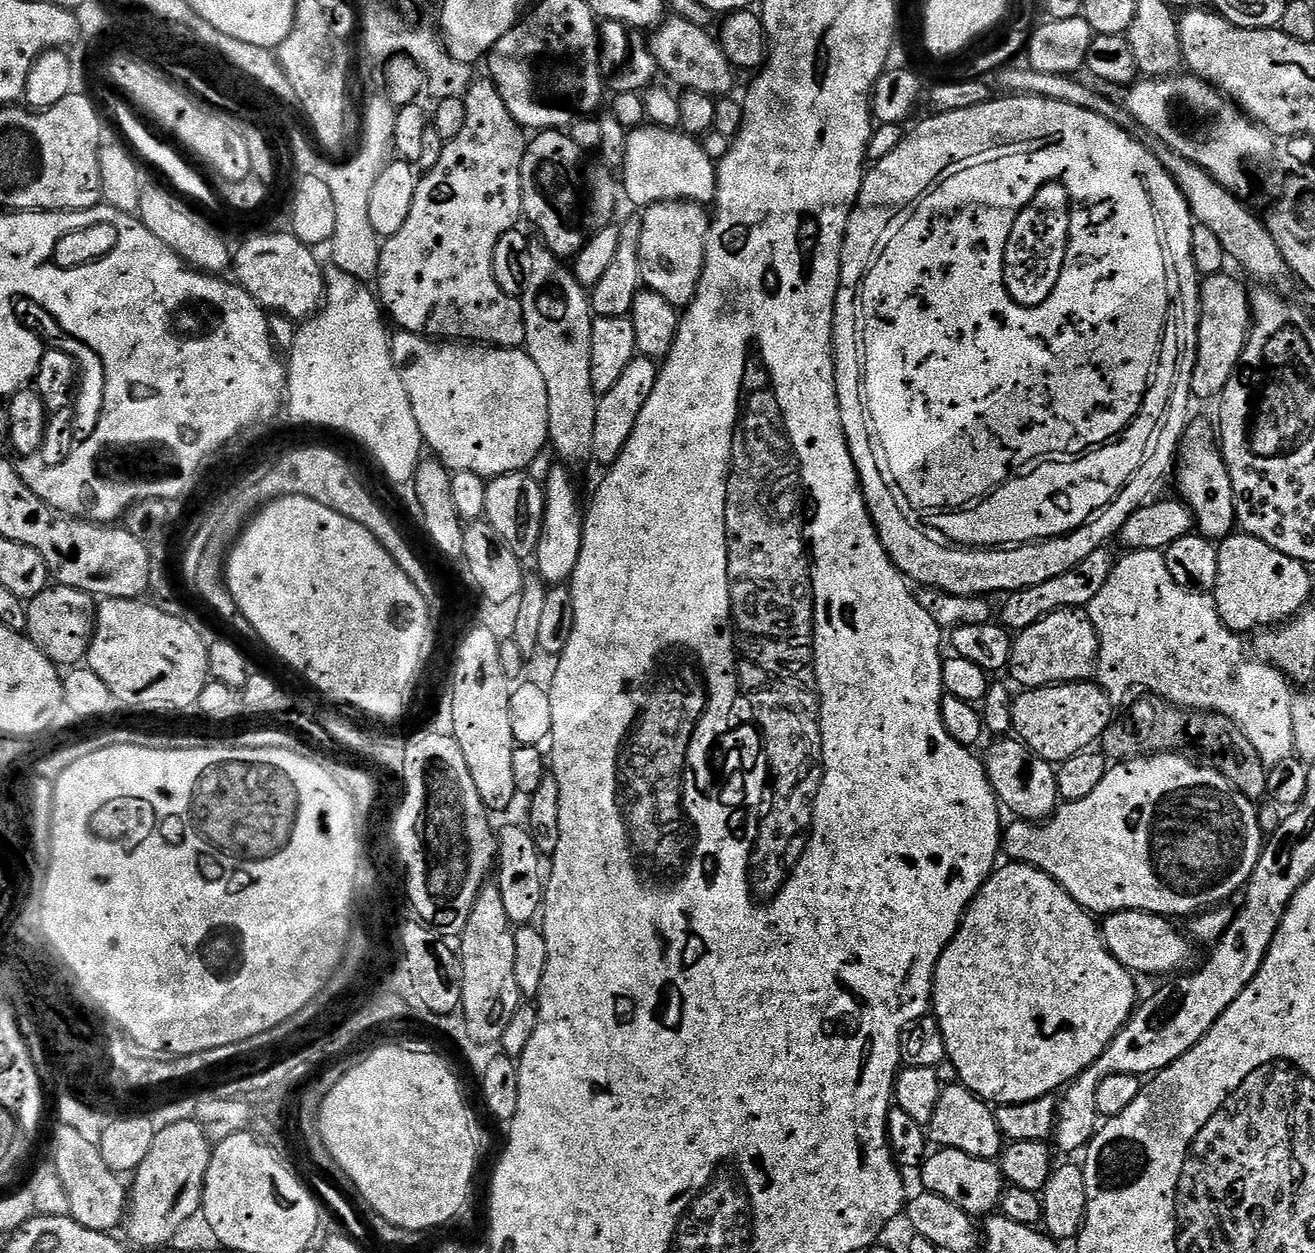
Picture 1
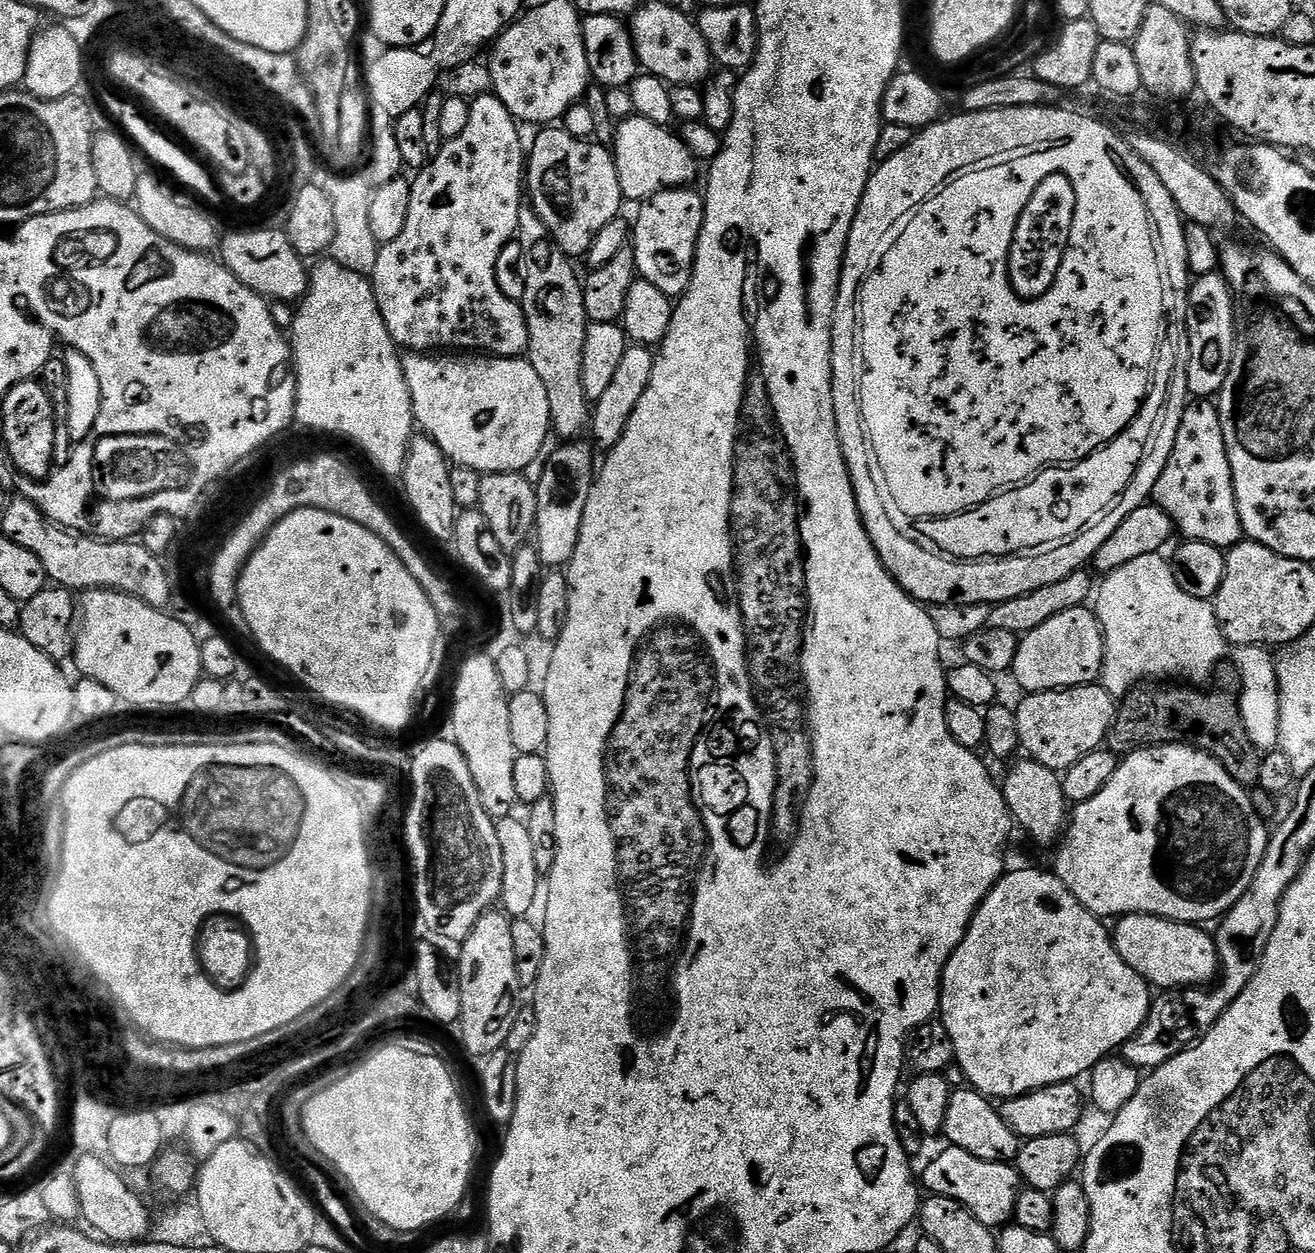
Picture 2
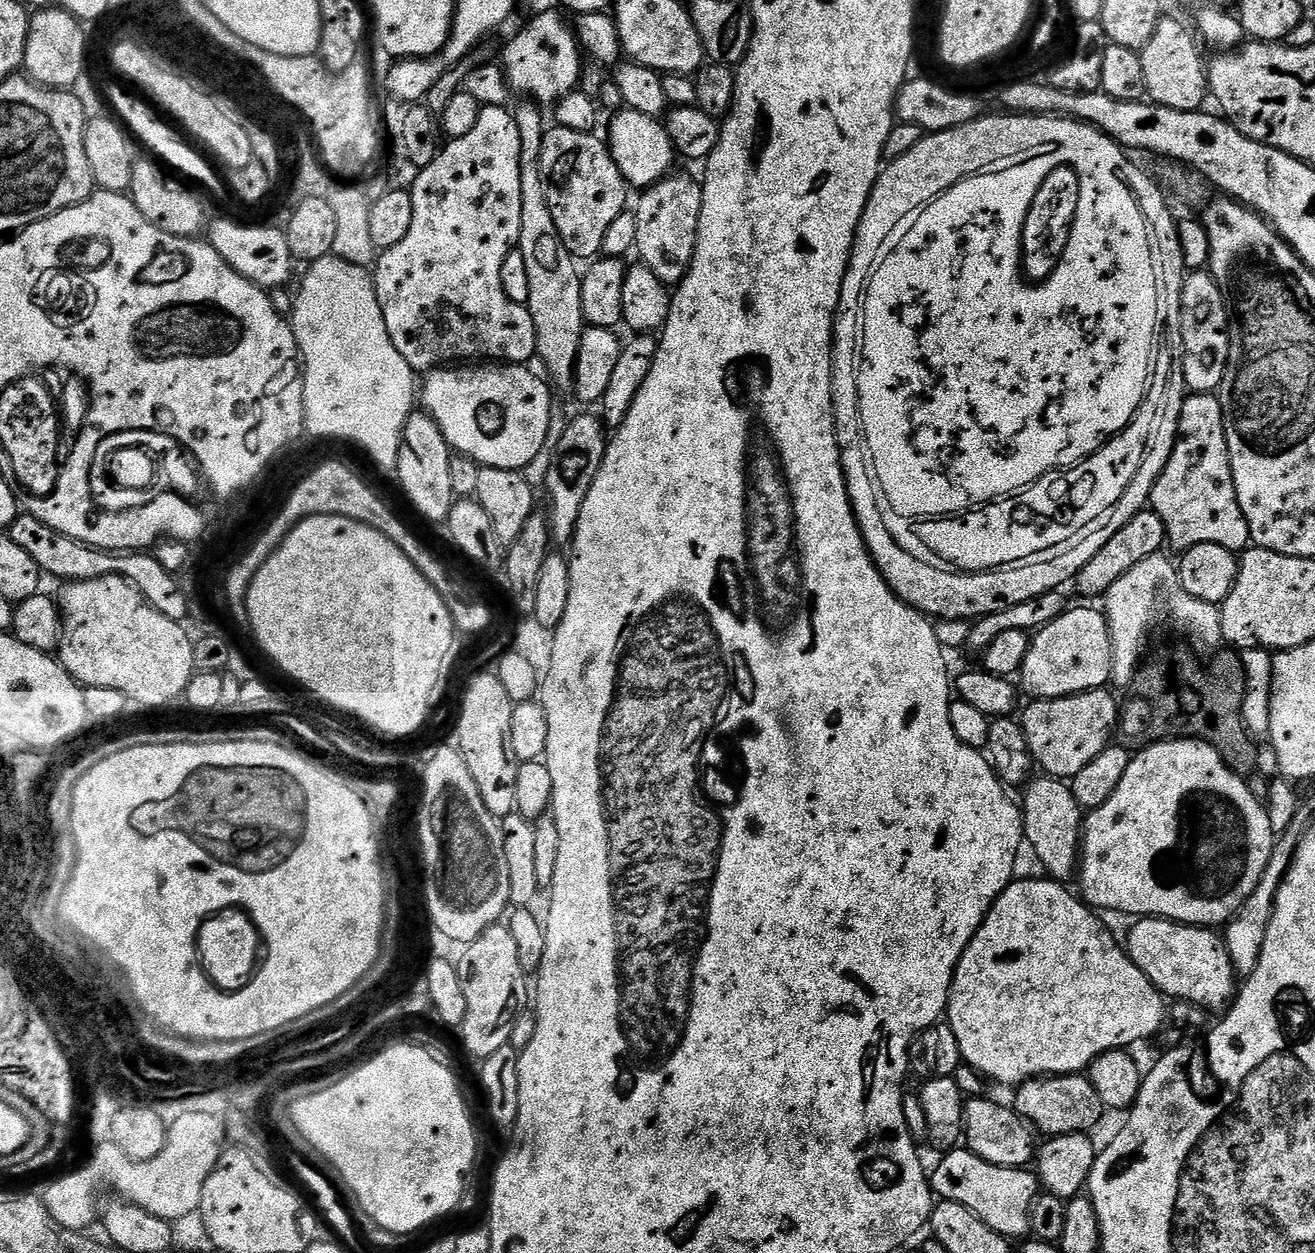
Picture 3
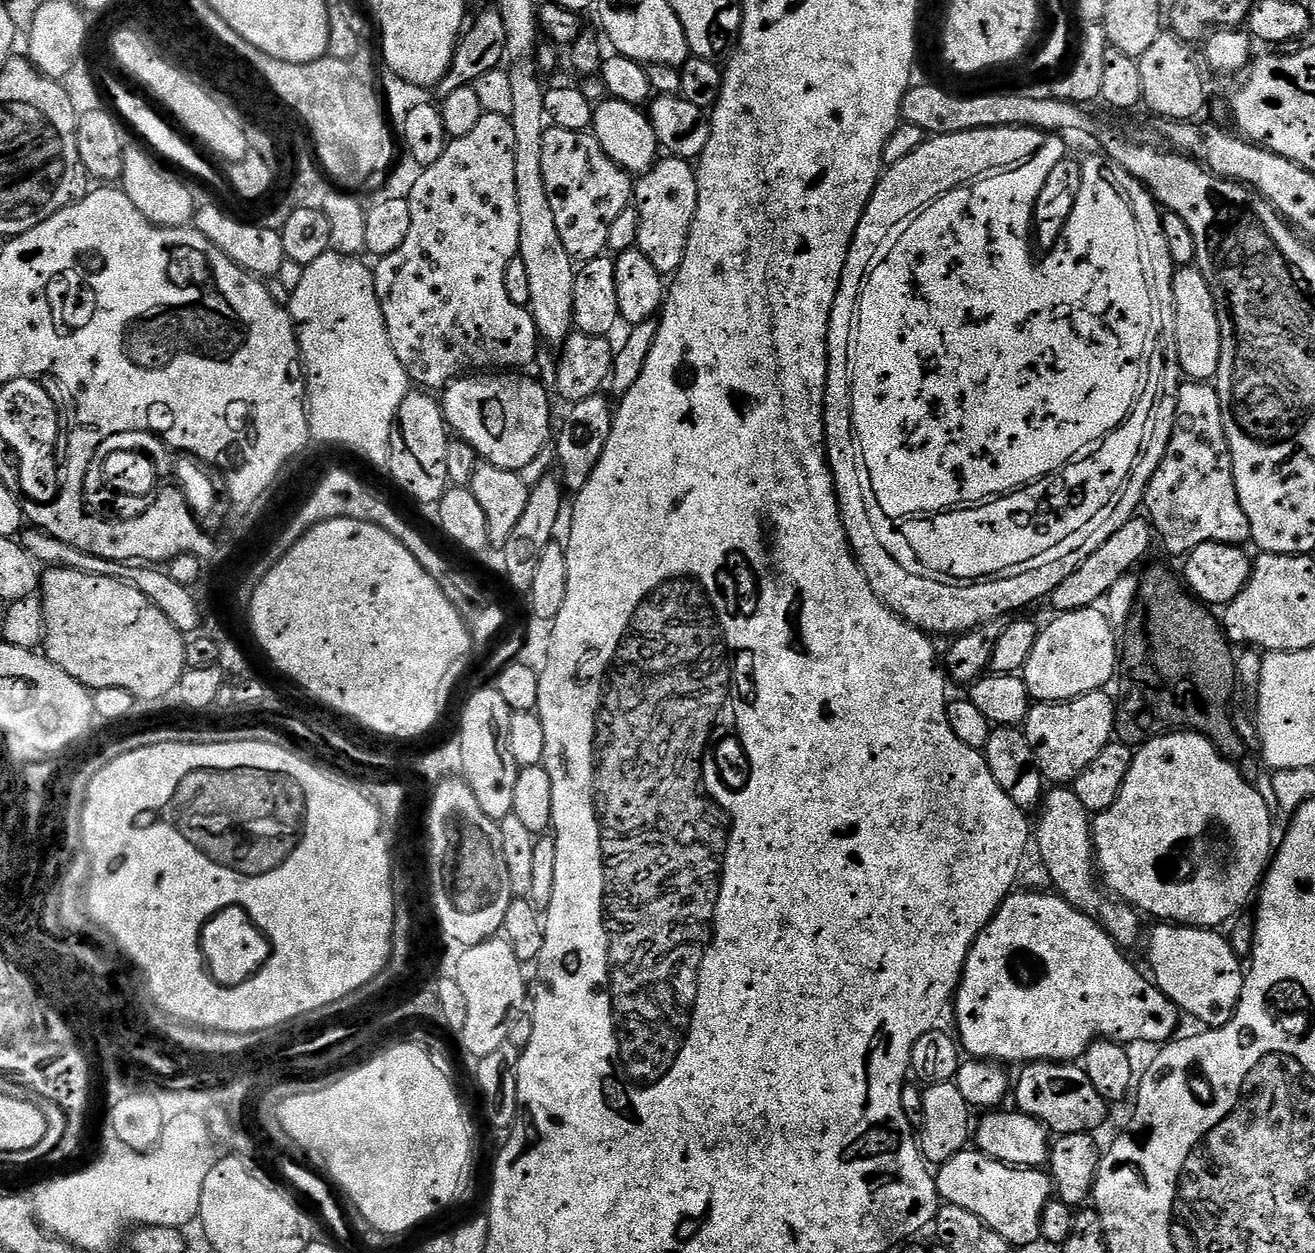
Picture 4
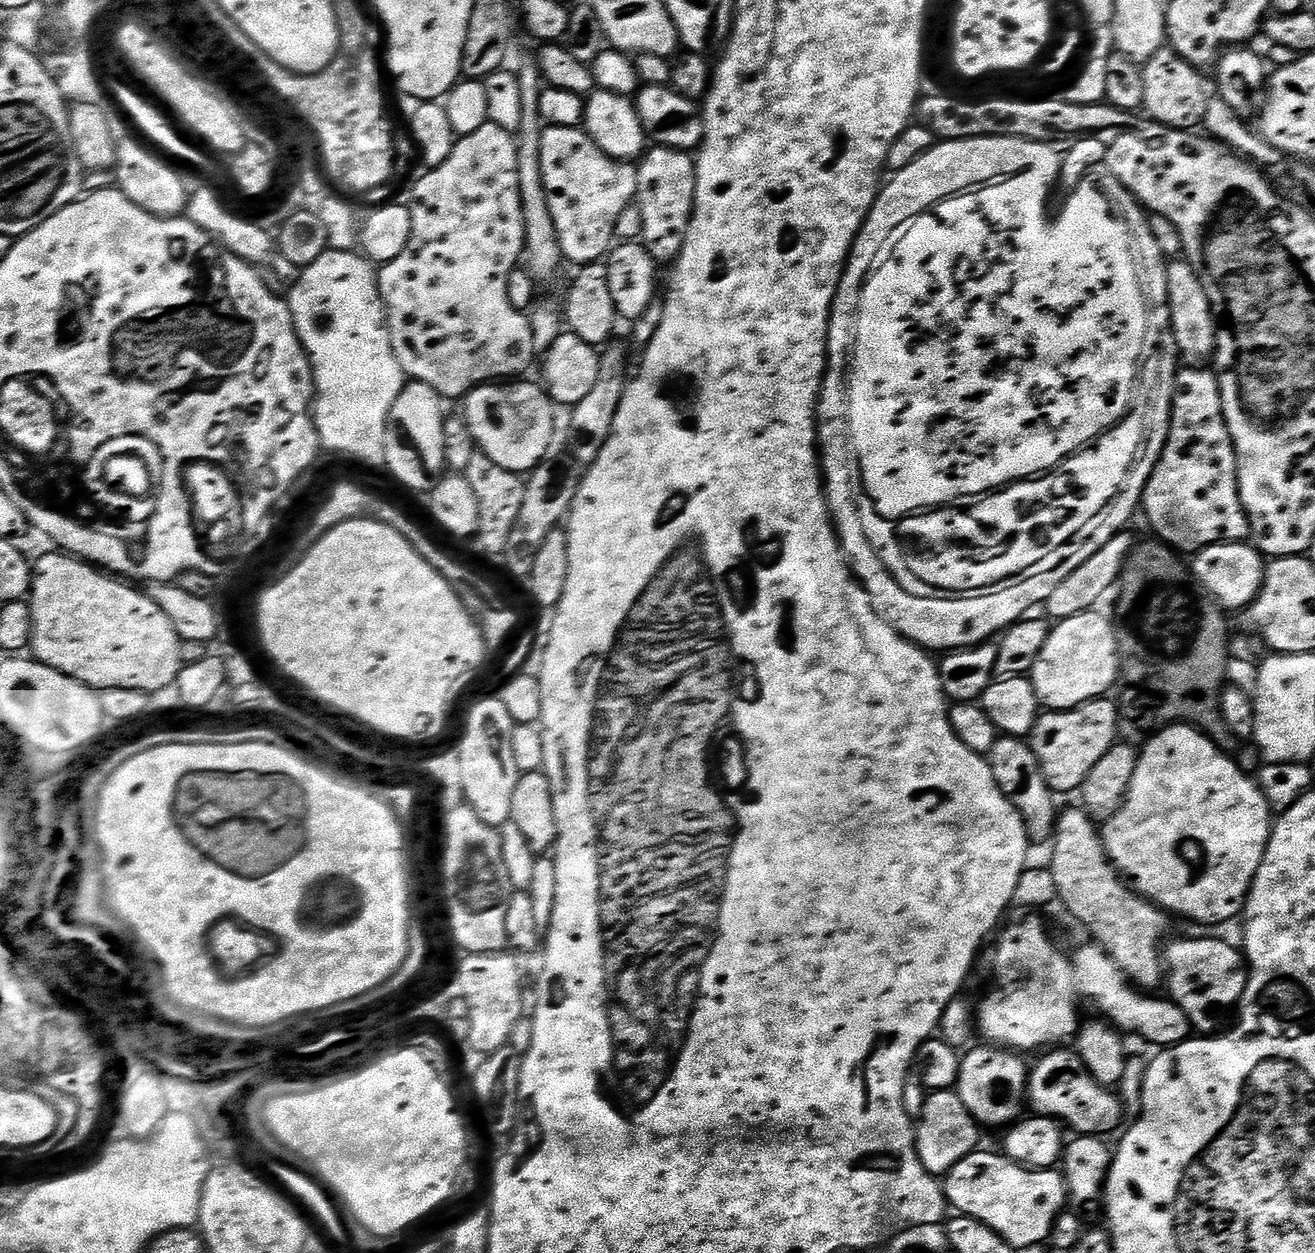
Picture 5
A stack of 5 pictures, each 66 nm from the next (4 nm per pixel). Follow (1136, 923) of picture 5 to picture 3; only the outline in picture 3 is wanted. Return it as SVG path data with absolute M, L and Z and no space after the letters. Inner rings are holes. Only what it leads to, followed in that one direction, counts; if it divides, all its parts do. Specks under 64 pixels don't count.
M1047 774L1029 779L1023 789L1022 836L1036 851L1040 864L1051 879L1068 882L1078 872L1078 861L1082 855L1082 809L1074 798L1071 787L1065 781Z

